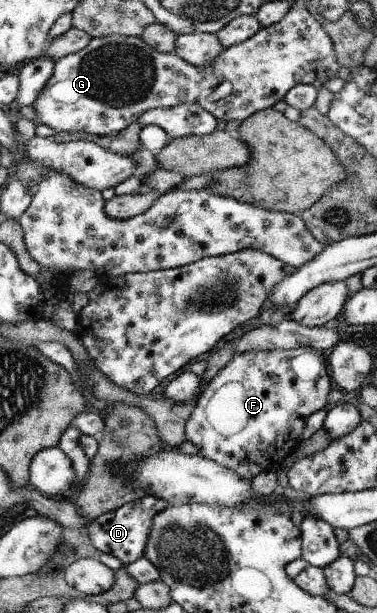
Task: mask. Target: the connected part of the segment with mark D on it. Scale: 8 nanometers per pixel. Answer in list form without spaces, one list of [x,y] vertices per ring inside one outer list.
[[[143,496],[127,502],[115,511],[104,513],[90,521],[86,529],[88,543],[98,551],[114,555],[122,561],[123,565],[129,565],[143,556],[147,539],[149,539],[149,531],[153,525],[153,517],[169,506],[169,503],[165,503],[163,499],[151,496]]]

